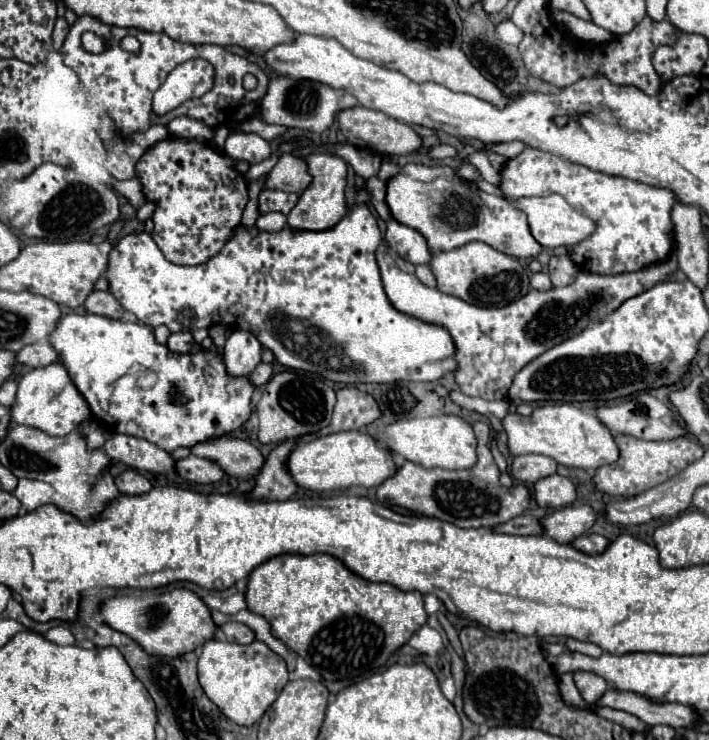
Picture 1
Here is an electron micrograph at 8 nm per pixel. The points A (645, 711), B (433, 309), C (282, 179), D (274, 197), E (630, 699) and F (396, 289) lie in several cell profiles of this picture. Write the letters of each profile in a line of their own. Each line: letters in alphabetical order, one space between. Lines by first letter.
A E
B F
C
D

